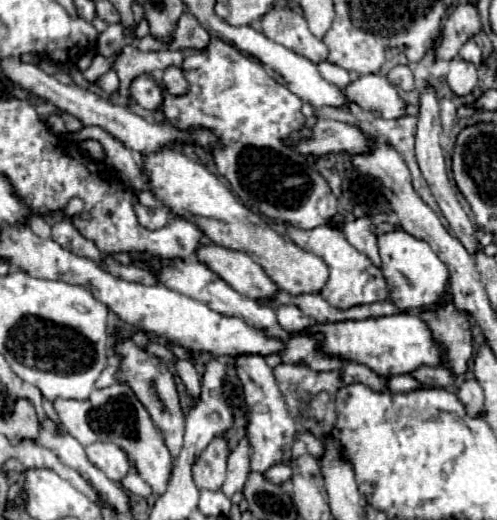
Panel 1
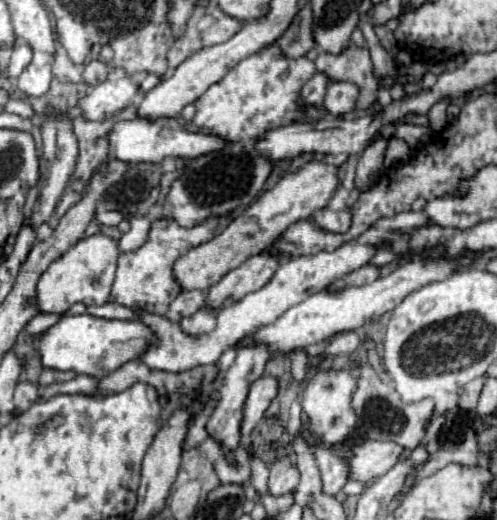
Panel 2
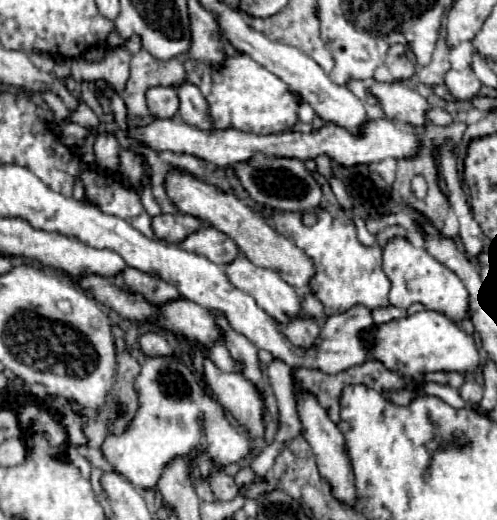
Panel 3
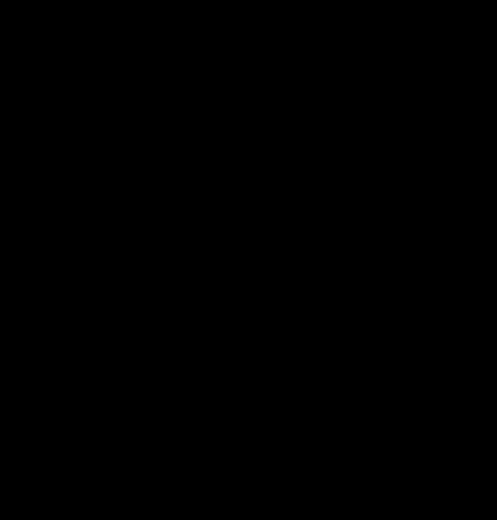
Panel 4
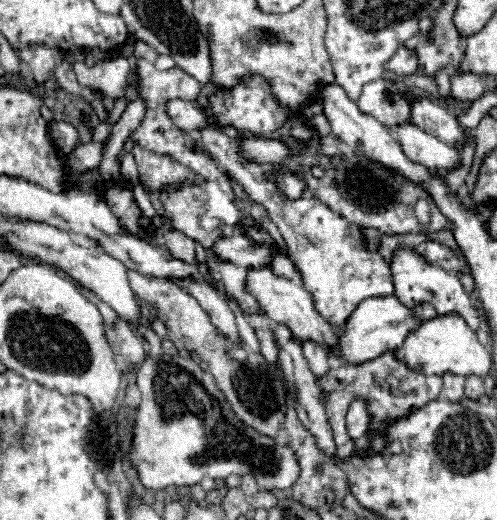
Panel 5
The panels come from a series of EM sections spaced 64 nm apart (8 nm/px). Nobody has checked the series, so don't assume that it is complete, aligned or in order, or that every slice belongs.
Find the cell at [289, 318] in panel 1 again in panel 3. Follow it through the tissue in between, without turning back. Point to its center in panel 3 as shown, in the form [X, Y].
[303, 331]

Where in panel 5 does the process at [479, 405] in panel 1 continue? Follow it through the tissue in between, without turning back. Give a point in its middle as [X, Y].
[475, 390]

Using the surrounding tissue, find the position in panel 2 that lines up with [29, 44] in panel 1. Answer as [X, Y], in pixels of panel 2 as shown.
[467, 44]

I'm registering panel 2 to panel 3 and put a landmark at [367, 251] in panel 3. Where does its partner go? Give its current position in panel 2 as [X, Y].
[129, 251]

